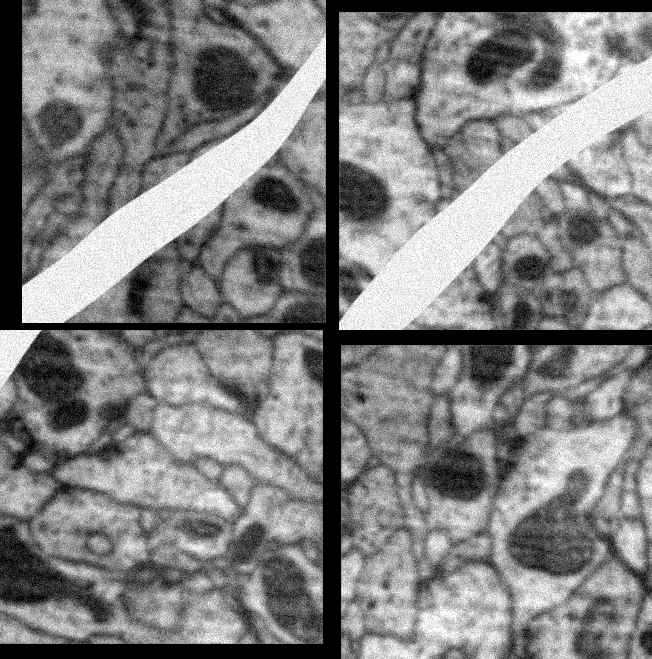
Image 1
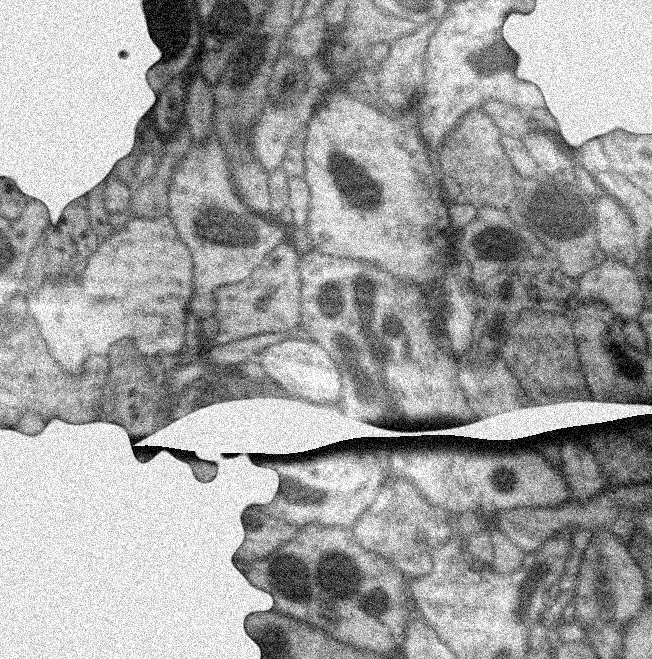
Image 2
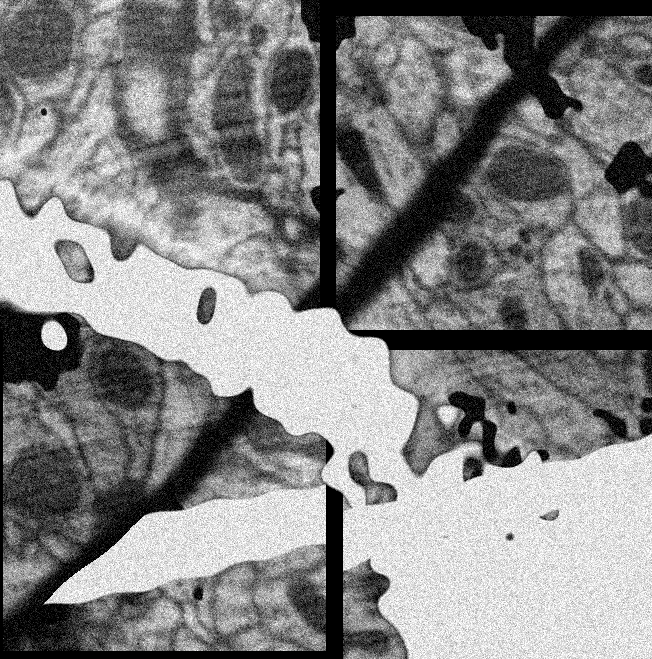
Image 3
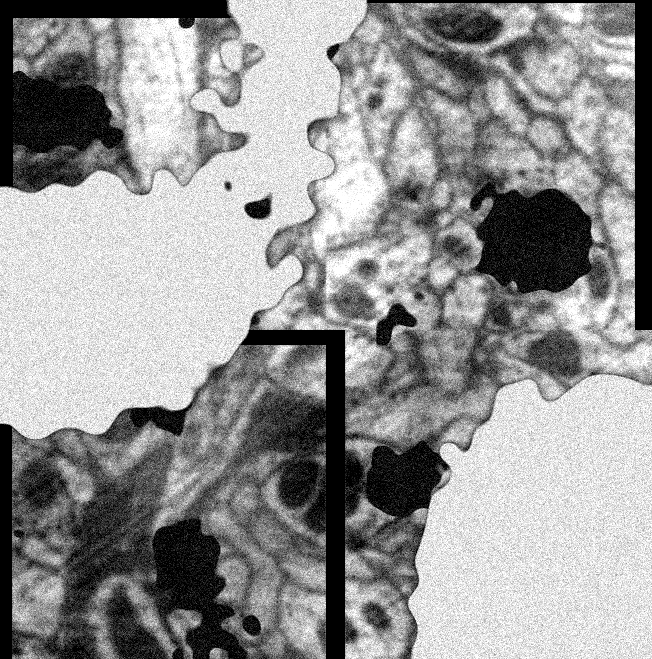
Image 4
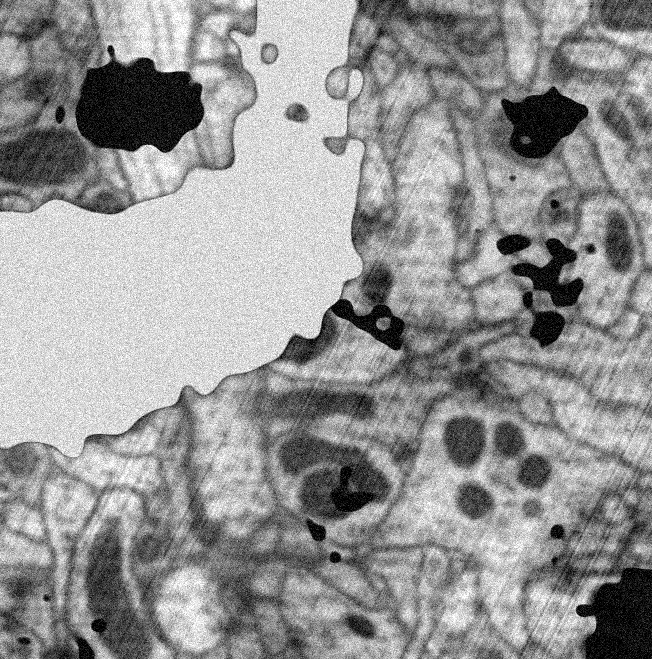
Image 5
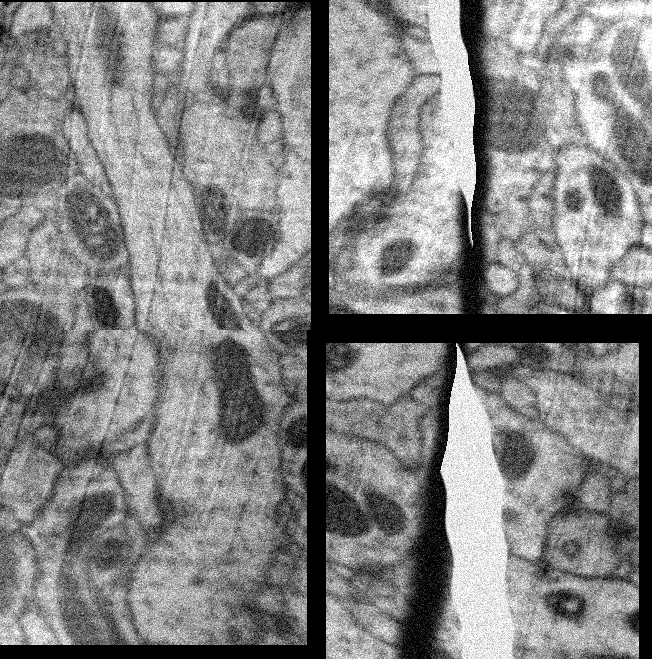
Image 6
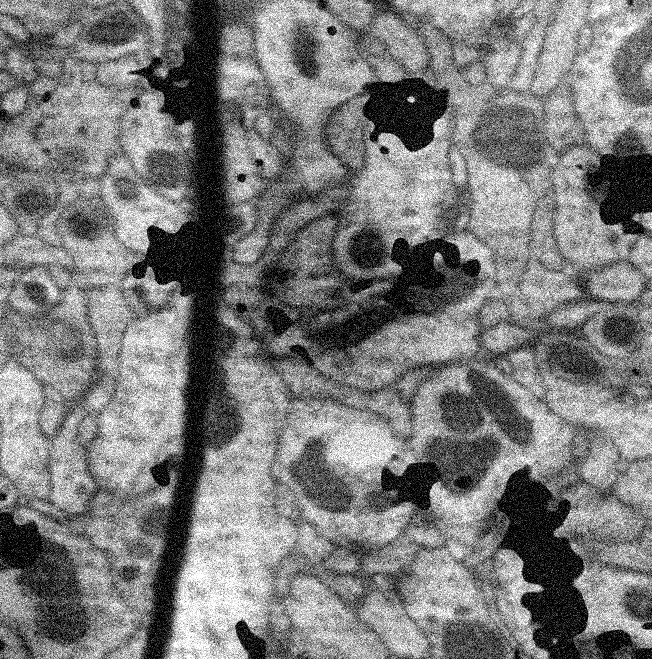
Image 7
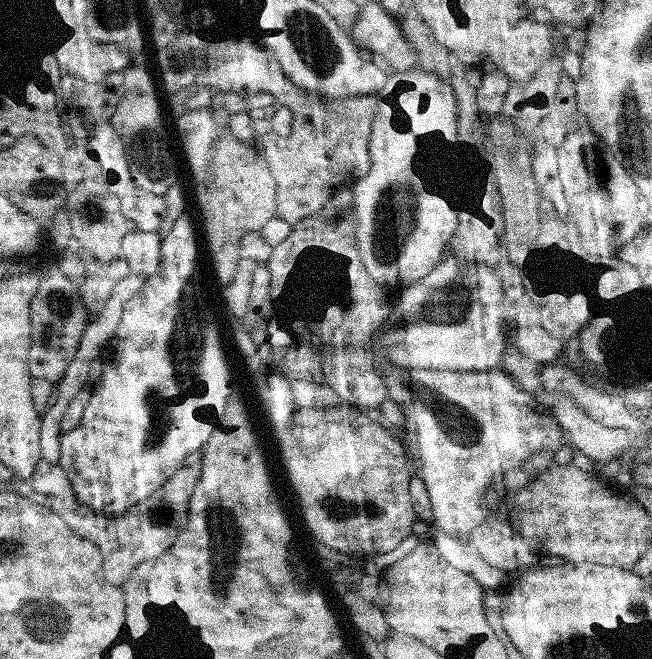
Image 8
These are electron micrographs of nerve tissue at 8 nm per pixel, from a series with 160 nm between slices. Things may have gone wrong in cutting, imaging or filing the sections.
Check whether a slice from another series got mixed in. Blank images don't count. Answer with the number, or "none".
none

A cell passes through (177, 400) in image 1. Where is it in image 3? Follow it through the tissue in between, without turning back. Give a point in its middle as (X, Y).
(571, 425)

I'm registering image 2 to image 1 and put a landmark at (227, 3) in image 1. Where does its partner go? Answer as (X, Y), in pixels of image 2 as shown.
(213, 339)

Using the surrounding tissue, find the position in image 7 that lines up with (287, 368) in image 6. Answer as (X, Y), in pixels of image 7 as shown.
(269, 374)

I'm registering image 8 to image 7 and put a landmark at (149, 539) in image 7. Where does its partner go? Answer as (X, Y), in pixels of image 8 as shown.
(132, 532)

